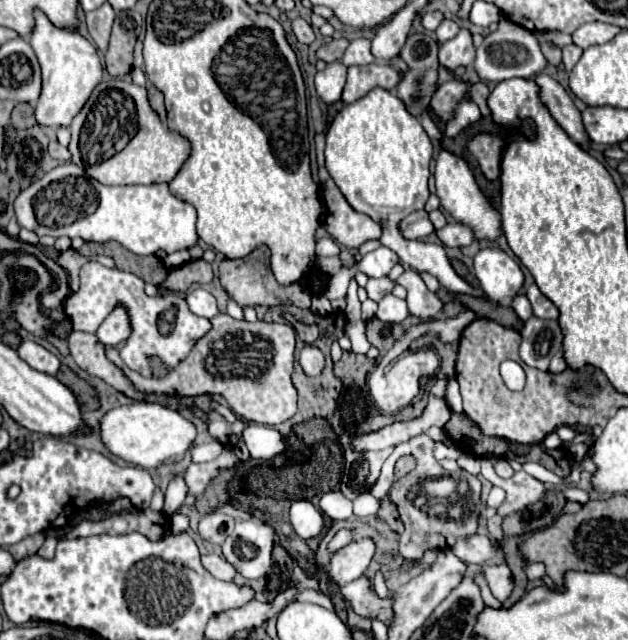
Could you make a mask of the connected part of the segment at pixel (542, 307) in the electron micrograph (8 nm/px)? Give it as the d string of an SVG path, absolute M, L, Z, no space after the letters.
M535 283L527 289L527 299L531 301L535 317L539 317L539 319L557 319L559 317L557 307L539 291L539 287Z

